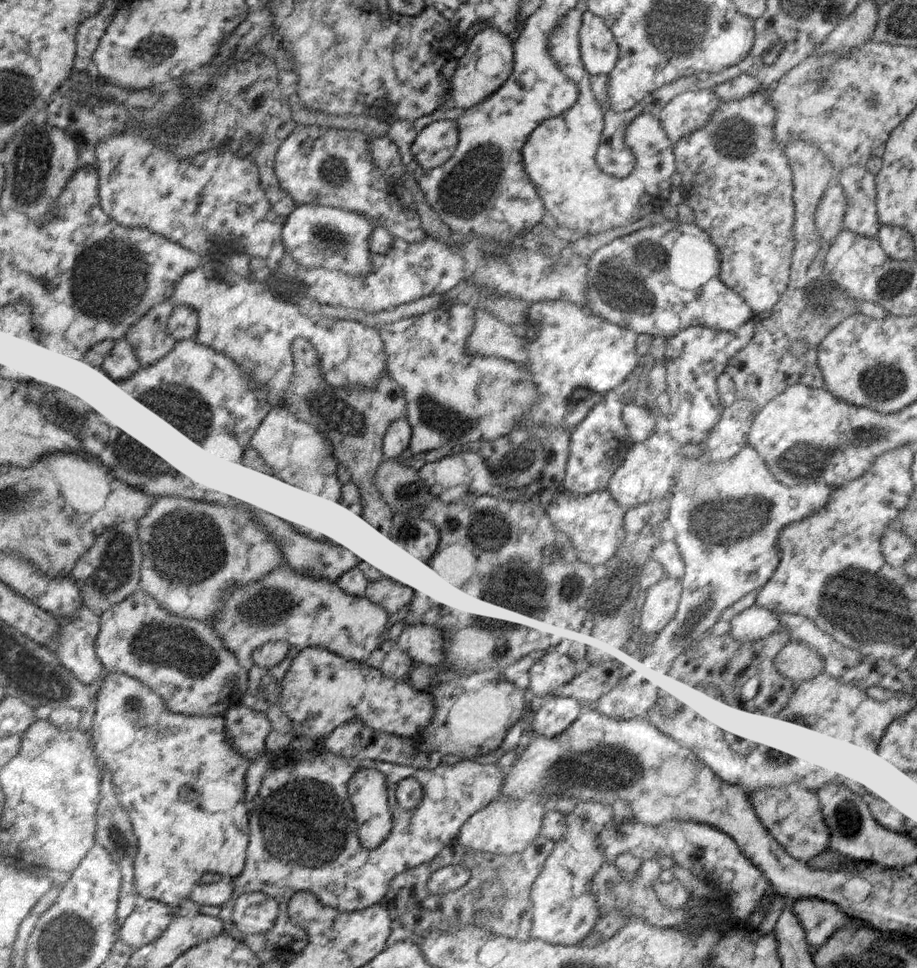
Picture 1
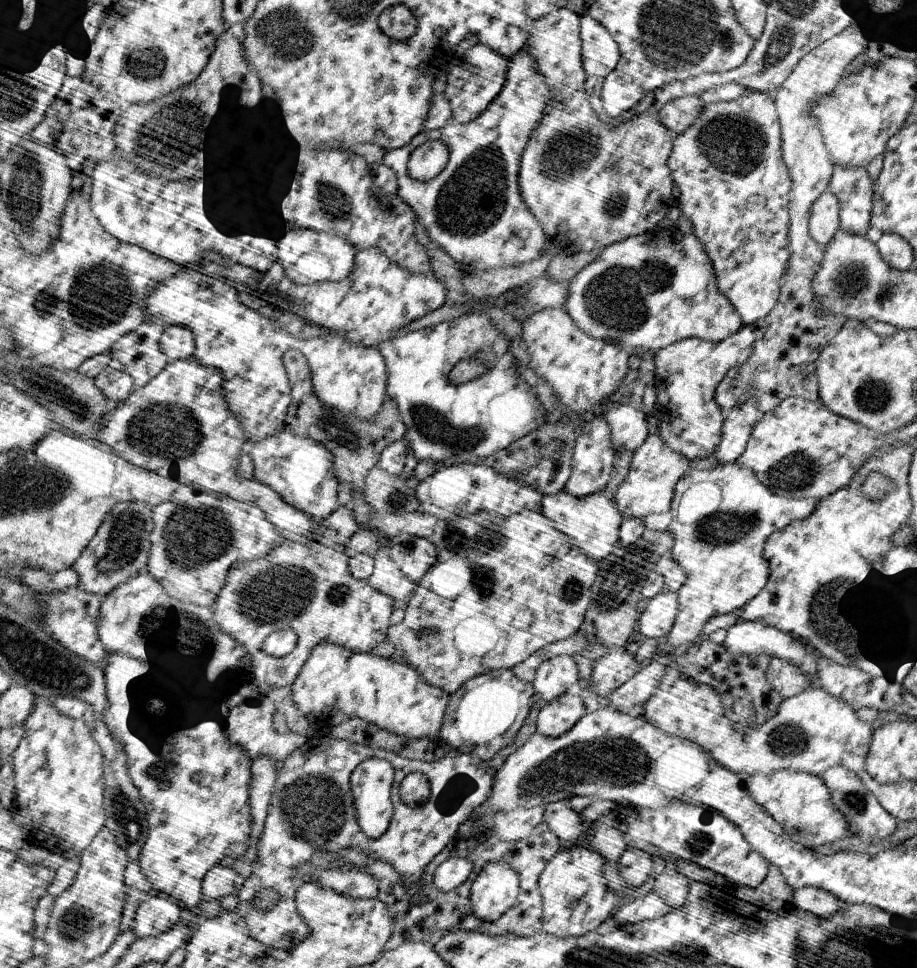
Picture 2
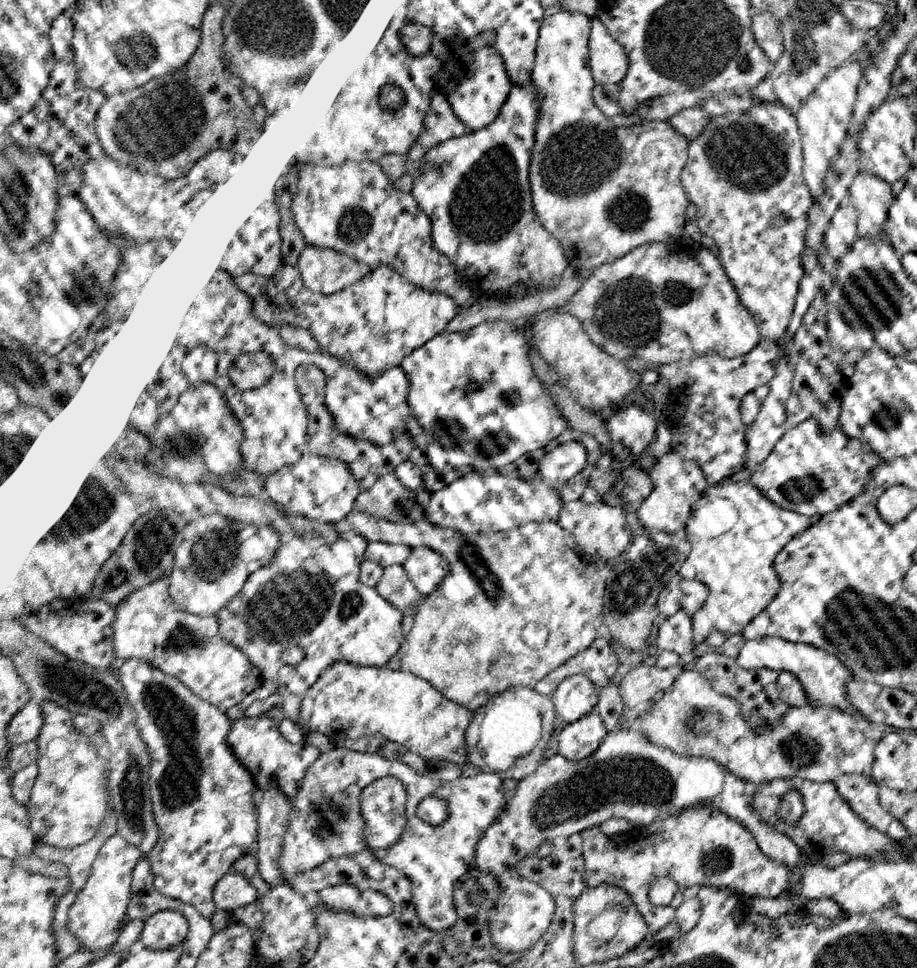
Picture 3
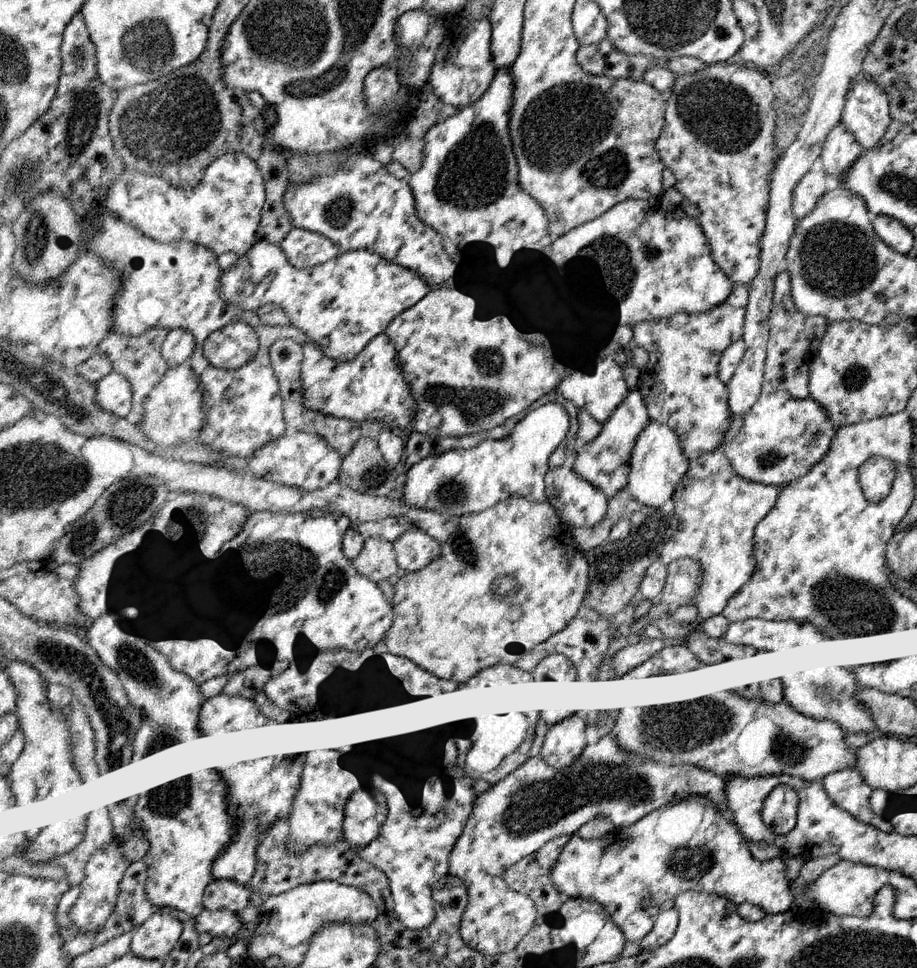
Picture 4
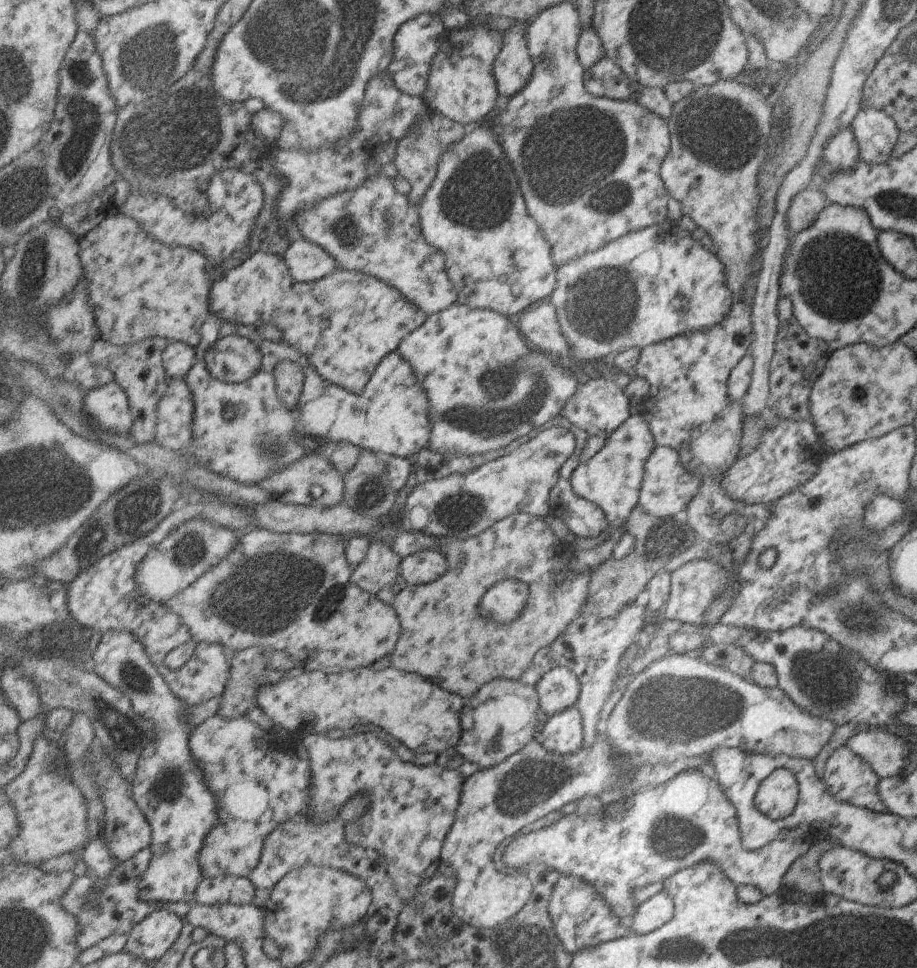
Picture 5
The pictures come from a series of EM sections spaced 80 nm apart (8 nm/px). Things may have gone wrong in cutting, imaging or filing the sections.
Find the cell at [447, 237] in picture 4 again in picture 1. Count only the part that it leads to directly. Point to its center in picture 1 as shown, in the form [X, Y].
[484, 193]

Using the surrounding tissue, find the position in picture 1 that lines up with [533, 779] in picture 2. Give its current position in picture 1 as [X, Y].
[530, 786]

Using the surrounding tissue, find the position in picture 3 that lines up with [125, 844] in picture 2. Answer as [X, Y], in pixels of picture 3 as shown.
[134, 852]

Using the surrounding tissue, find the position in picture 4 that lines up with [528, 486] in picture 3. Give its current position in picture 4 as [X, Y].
[511, 456]

